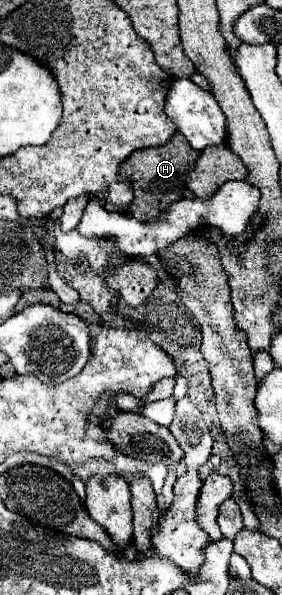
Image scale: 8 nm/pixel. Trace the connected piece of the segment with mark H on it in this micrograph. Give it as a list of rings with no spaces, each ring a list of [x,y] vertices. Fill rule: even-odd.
[[[176,132],[162,146],[132,152],[132,156],[120,166],[120,172],[126,174],[134,186],[134,202],[130,206],[130,216],[134,216],[140,222],[154,220],[154,218],[158,218],[160,212],[168,210],[174,202],[182,200],[188,190],[186,188],[188,174],[194,170],[198,156],[200,156],[200,152],[194,150],[180,132]]]

